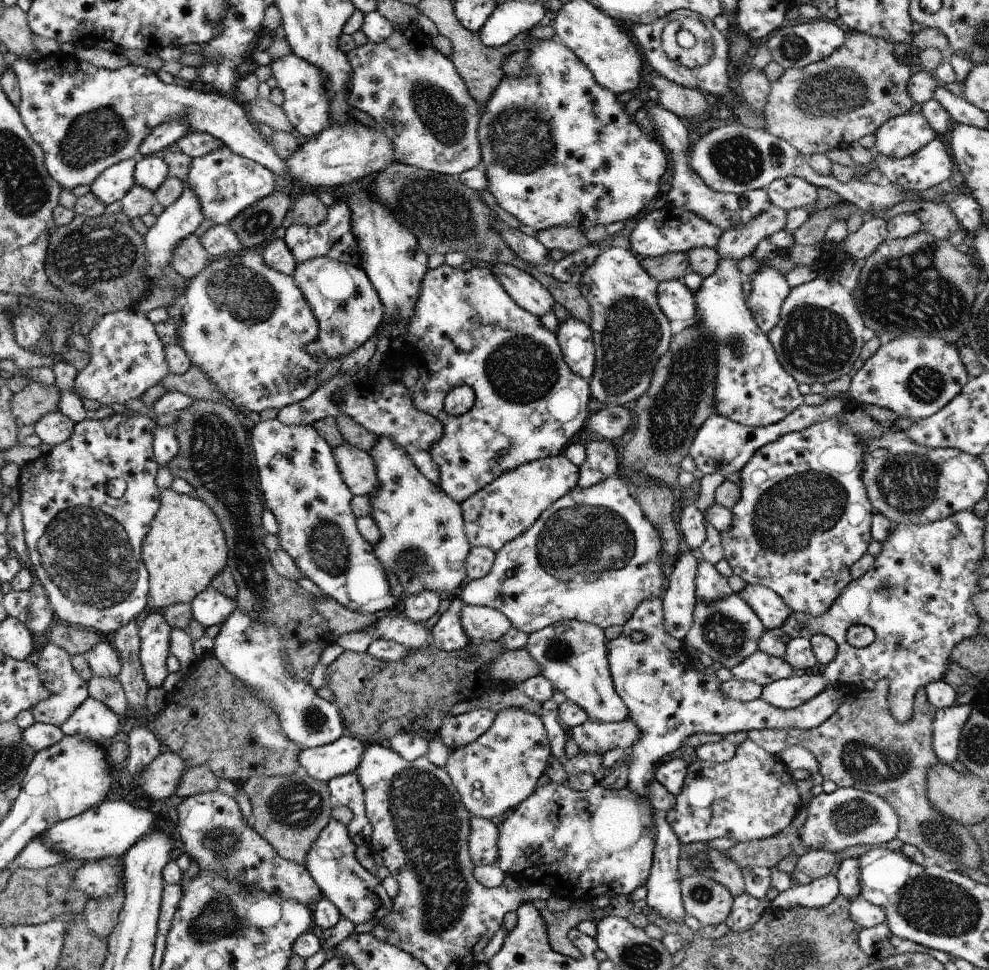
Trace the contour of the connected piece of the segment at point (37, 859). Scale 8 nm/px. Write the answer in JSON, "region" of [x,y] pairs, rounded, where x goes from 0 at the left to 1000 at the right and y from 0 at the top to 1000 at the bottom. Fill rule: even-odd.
{"region":[[[36,863],[23,874],[23,877],[14,885],[12,892],[10,891],[7,895],[12,900],[24,894],[38,897],[54,894],[59,890],[64,890],[67,886],[61,878],[49,874],[42,864]]]}

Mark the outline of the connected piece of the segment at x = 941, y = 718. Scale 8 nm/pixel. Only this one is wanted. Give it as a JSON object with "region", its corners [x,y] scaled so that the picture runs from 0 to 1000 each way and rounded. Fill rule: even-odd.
{"region":[[[965,726],[954,731],[947,731],[942,744],[942,771],[950,786],[965,788],[970,775],[970,759],[981,740],[983,728]]]}

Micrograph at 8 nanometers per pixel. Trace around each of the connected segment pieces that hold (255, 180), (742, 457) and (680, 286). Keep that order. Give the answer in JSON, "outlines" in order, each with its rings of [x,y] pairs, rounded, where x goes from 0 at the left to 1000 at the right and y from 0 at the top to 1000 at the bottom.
{"outlines":[[[[225,148],[218,157],[194,164],[187,190],[198,198],[207,225],[214,227],[216,231],[231,232],[231,229],[236,228],[247,215],[277,198],[279,186],[276,181],[278,179],[271,172],[265,171],[265,168],[237,159],[232,151]]],[[[849,404],[849,406],[843,407],[842,410],[836,411],[832,416],[826,419],[811,415],[807,421],[799,425],[793,433],[769,440],[744,437],[744,435],[740,435],[736,431],[720,426],[714,432],[714,435],[708,438],[696,469],[704,476],[704,482],[713,490],[720,489],[720,487],[728,487],[733,492],[736,489],[744,489],[744,487],[748,487],[752,482],[758,471],[768,462],[787,454],[790,449],[795,449],[798,445],[811,445],[811,443],[815,443],[821,437],[827,437],[831,433],[847,428],[857,413],[858,409],[853,404]]],[[[687,288],[667,290],[663,299],[663,309],[676,332],[696,332],[698,328],[704,327],[702,302]]]]}

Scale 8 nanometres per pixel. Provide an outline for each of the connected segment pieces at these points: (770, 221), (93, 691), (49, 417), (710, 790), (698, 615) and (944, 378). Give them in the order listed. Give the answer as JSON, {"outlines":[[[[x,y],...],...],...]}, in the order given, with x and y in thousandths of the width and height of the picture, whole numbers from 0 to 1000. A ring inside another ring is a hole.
{"outlines":[[[[781,211],[768,223],[760,225],[754,233],[731,239],[724,252],[724,260],[728,266],[739,269],[754,266],[761,262],[768,249],[795,235],[795,228],[796,218]]],[[[94,697],[89,704],[89,715],[97,720],[99,724],[105,724],[111,732],[115,732],[121,740],[129,732],[129,723],[119,697],[105,699],[105,697]]],[[[55,423],[46,427],[40,434],[35,436],[35,447],[42,457],[51,460],[62,459],[70,455],[77,445],[78,437],[63,424]]],[[[755,762],[745,770],[742,781],[733,787],[705,784],[695,789],[695,798],[688,819],[684,820],[681,833],[671,840],[679,858],[690,871],[714,868],[722,864],[740,864],[746,867],[760,867],[785,862],[795,856],[810,832],[809,819],[800,794],[782,777],[777,777],[762,764]]],[[[742,611],[740,614],[718,621],[718,623],[705,616],[700,645],[692,662],[694,666],[716,674],[722,682],[727,682],[732,689],[738,691],[766,670],[766,661],[772,651],[770,640],[762,633],[762,629],[758,629],[758,625],[748,616],[748,611]]],[[[919,344],[891,355],[878,371],[868,375],[860,390],[858,409],[867,415],[898,421],[912,431],[938,431],[967,410],[980,393],[969,358],[944,346],[924,348]]]]}

